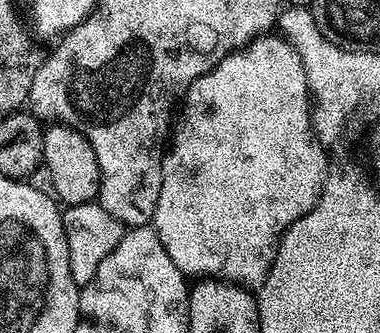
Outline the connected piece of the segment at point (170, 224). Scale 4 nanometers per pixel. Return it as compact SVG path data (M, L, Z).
M261 34L255 40L249 40L243 48L229 52L222 62L218 62L209 72L202 74L202 78L198 78L191 84L182 97L183 108L184 113L181 116L179 113L178 127L170 140L170 151L164 157L162 190L158 194L158 206L155 214L152 215L152 224L166 254L174 258L174 266L178 266L178 270L182 270L185 277L219 278L241 286L259 286L264 283L266 274L274 262L284 231L294 222L298 222L298 218L305 216L320 200L322 186L328 177L330 156L324 153L324 148L320 145L323 143L312 128L312 109L306 70L287 40L276 34Z

